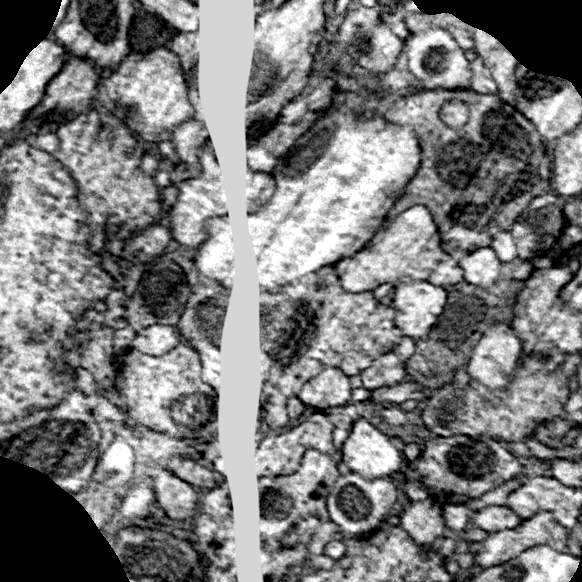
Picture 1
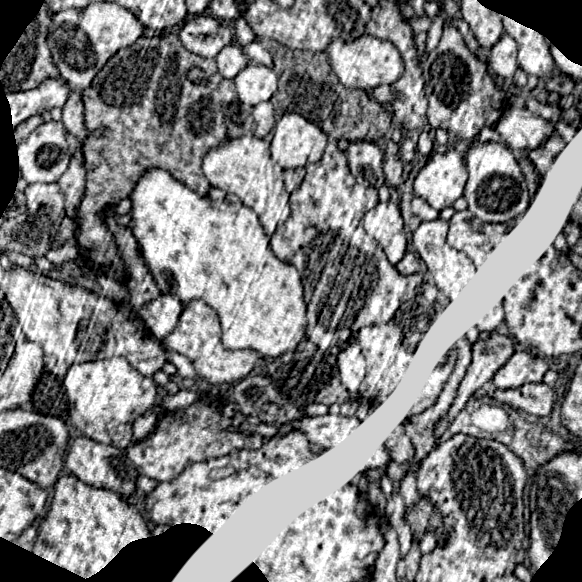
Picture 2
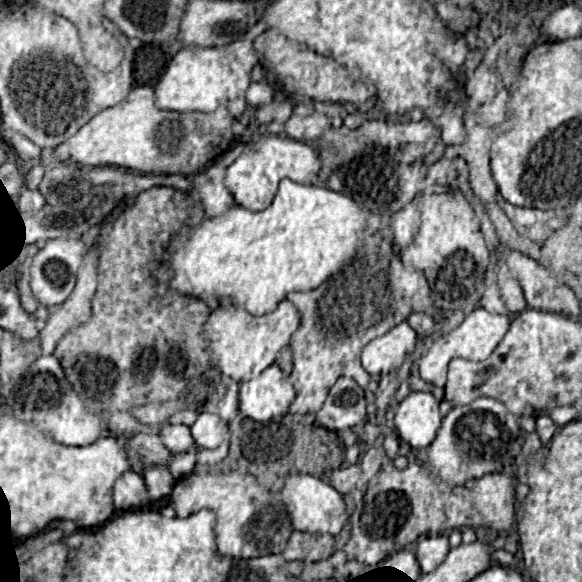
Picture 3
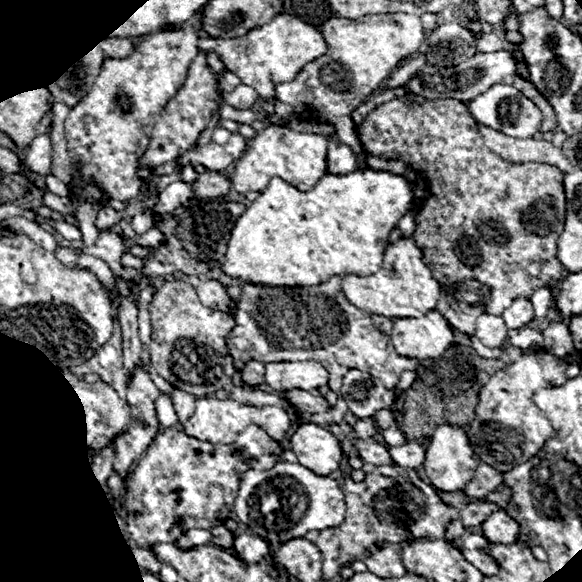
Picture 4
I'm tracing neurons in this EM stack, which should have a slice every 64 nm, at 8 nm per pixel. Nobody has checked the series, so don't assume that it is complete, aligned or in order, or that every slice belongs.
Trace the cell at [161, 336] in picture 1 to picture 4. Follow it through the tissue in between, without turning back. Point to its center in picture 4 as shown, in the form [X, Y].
[214, 294]

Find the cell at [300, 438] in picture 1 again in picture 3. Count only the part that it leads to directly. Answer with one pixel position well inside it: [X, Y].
[480, 332]

